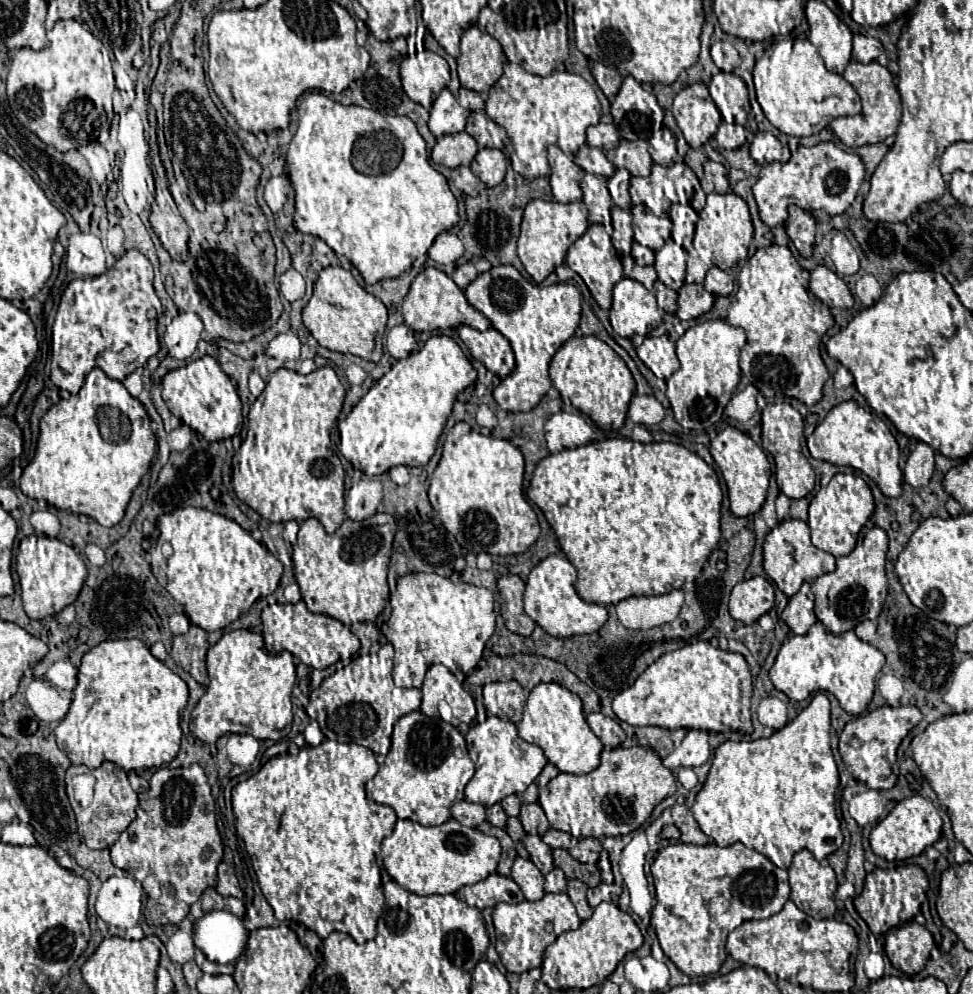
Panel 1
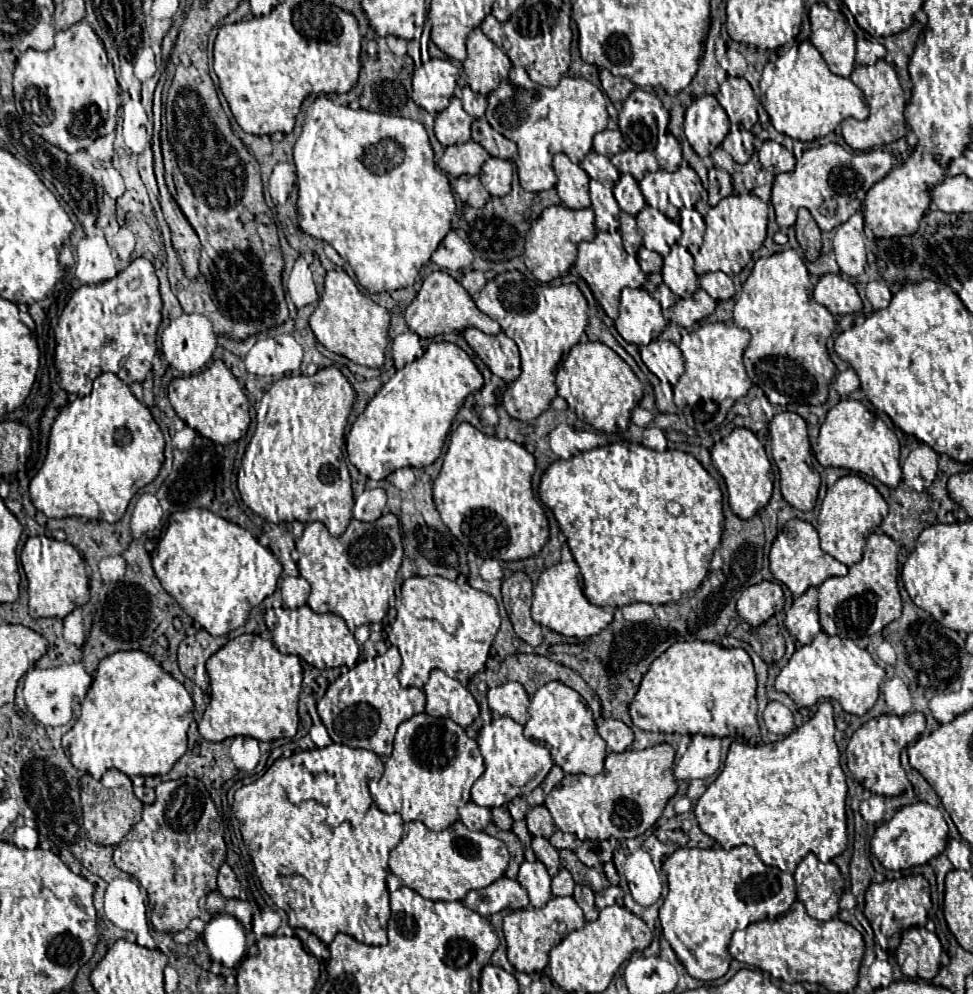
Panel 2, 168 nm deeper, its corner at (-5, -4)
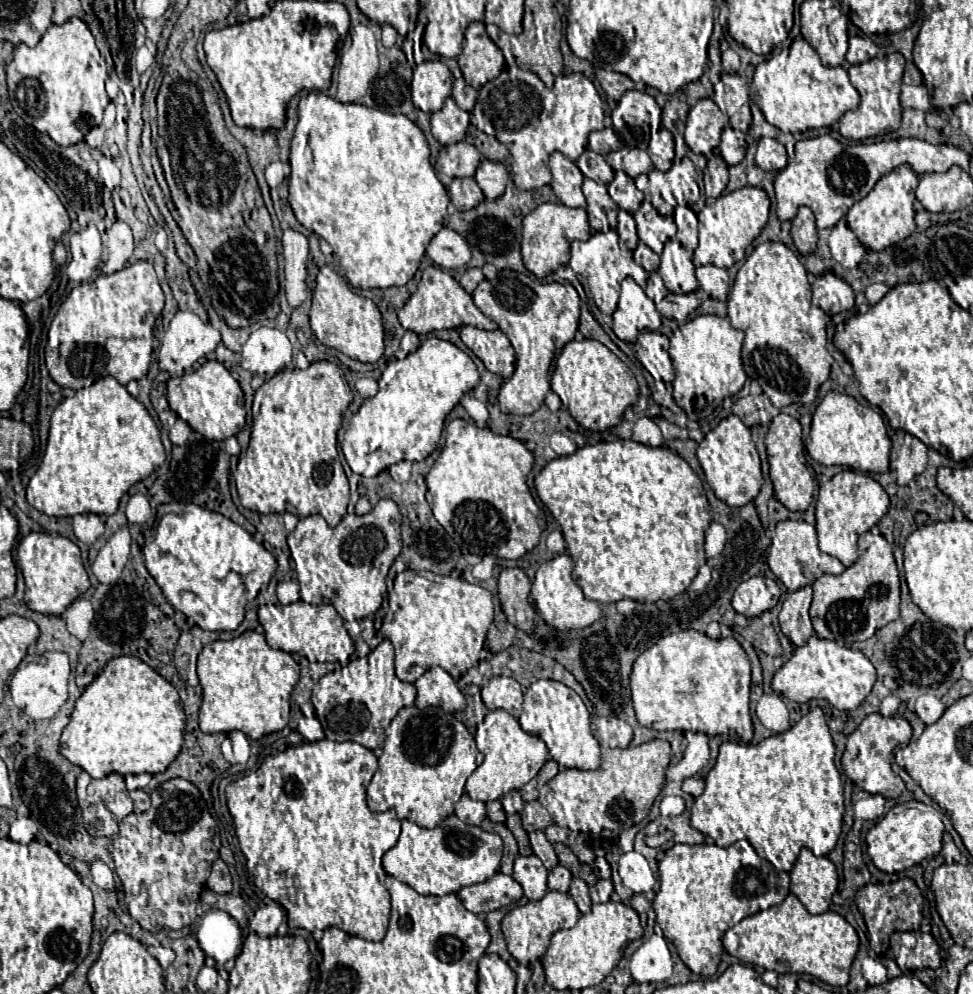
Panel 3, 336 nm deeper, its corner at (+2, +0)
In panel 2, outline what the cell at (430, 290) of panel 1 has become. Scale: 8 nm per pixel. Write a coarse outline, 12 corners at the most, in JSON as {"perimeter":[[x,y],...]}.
{"perimeter":[[441,270],[423,280],[405,310],[421,338],[471,326],[501,326],[475,306],[469,292]]}

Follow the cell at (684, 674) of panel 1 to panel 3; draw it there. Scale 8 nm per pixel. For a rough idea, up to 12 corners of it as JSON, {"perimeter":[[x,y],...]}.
{"perimeter":[[692,628],[630,674],[652,730],[752,742],[750,660]]}

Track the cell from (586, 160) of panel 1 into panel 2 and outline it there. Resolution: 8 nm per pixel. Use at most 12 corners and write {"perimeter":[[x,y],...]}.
{"perimeter":[[589,152],[581,168],[603,184],[615,184],[619,170],[607,156]]}

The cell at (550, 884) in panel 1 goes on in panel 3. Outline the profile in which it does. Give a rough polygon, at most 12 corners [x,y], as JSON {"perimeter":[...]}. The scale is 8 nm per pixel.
{"perimeter":[[562,864],[548,874],[548,888],[568,892],[570,870]]}

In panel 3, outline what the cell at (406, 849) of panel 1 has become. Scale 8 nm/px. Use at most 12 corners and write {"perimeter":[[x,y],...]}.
{"perimeter":[[448,816],[402,820],[386,874],[444,896],[500,870],[502,838]]}

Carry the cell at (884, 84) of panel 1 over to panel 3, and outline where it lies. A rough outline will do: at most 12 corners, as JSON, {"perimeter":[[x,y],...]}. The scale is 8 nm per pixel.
{"perimeter":[[900,52],[848,68],[862,96],[840,118],[846,140],[900,126]]}

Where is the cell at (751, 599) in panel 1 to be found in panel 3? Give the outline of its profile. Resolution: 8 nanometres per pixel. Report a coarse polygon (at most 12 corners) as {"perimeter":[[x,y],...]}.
{"perimeter":[[754,576],[732,596],[732,608],[746,618],[774,608],[780,588]]}

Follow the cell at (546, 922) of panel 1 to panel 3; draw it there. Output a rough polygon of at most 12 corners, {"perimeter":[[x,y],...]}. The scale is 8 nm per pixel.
{"perimeter":[[548,892],[502,920],[508,952],[520,964],[546,954],[550,938],[574,928],[572,896]]}

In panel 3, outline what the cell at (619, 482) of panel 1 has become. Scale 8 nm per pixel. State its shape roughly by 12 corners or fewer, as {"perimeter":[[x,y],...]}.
{"perimeter":[[600,442],[536,492],[600,604],[682,594],[706,562],[702,480]]}

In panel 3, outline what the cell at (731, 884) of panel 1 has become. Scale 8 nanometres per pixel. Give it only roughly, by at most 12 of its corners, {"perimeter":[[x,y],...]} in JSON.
{"perimeter":[[748,840],[674,844],[656,922],[706,978],[722,936],[780,904],[790,876]]}

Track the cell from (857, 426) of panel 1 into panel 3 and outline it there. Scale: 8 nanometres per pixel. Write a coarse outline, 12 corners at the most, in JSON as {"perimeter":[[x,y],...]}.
{"perimeter":[[828,392],[808,454],[824,466],[888,472],[882,416]]}

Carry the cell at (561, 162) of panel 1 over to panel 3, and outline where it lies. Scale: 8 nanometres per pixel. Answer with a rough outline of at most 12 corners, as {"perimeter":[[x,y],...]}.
{"perimeter":[[560,152],[550,156],[552,190],[566,206],[586,208],[584,174]]}

